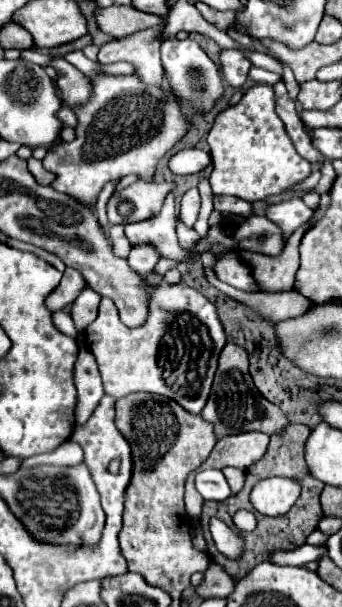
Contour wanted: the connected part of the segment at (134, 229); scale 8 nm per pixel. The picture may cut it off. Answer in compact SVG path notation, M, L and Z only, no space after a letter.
M172 194L166 196L160 214L142 222L128 224L124 230L132 244L138 244L138 242L156 244L156 248L160 248L162 258L174 258L182 262L186 256L190 256L182 248L178 248L180 244L174 232L174 196Z

